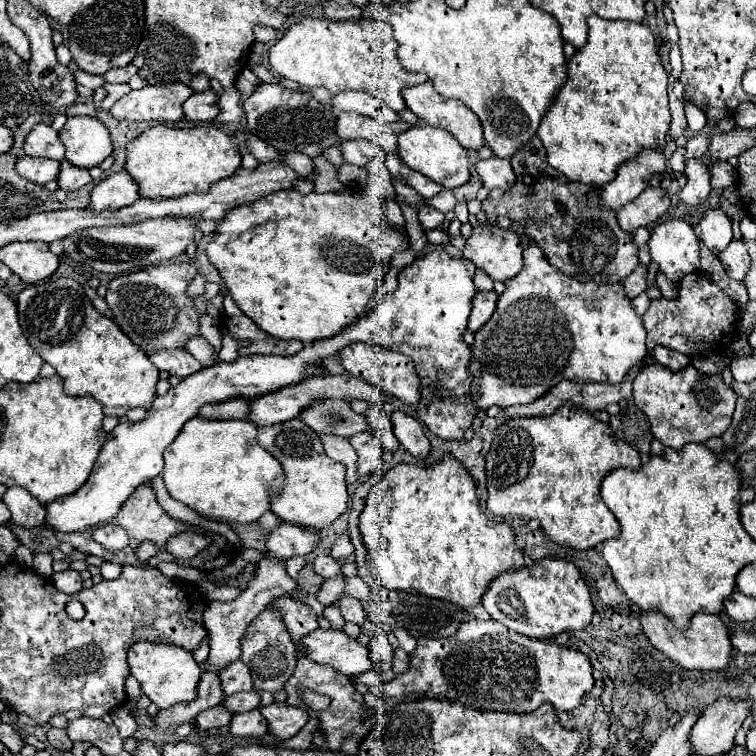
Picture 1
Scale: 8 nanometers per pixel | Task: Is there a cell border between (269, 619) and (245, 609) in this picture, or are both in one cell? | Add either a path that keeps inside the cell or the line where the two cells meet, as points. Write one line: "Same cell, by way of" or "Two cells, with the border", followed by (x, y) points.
Two cells, with the border (241, 660), (242, 644), (240, 639), (244, 636), (248, 625), (269, 606)

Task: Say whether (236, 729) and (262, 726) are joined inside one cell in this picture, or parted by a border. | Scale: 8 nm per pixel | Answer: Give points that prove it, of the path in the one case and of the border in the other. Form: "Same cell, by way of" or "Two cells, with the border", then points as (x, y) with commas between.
Same cell, by way of (249, 727)

